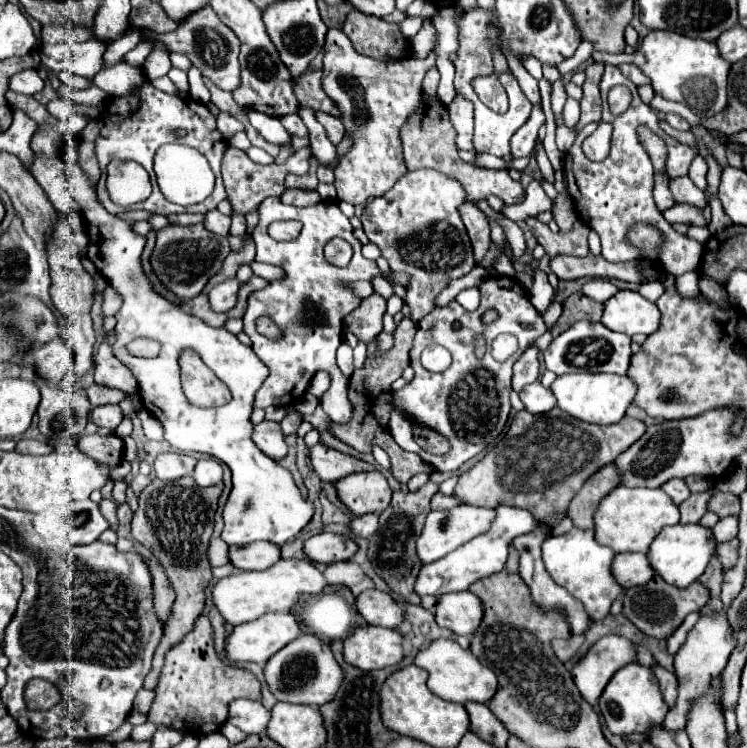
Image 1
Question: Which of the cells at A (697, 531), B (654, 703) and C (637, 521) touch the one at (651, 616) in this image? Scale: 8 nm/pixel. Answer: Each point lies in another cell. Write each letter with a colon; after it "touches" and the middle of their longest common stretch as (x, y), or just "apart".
A: touches (672, 583)
B: apart
C: apart

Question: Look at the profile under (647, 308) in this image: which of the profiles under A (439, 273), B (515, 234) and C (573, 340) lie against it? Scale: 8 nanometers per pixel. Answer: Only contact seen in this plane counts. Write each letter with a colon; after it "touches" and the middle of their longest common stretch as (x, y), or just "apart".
A: apart
B: apart
C: touches (615, 331)

